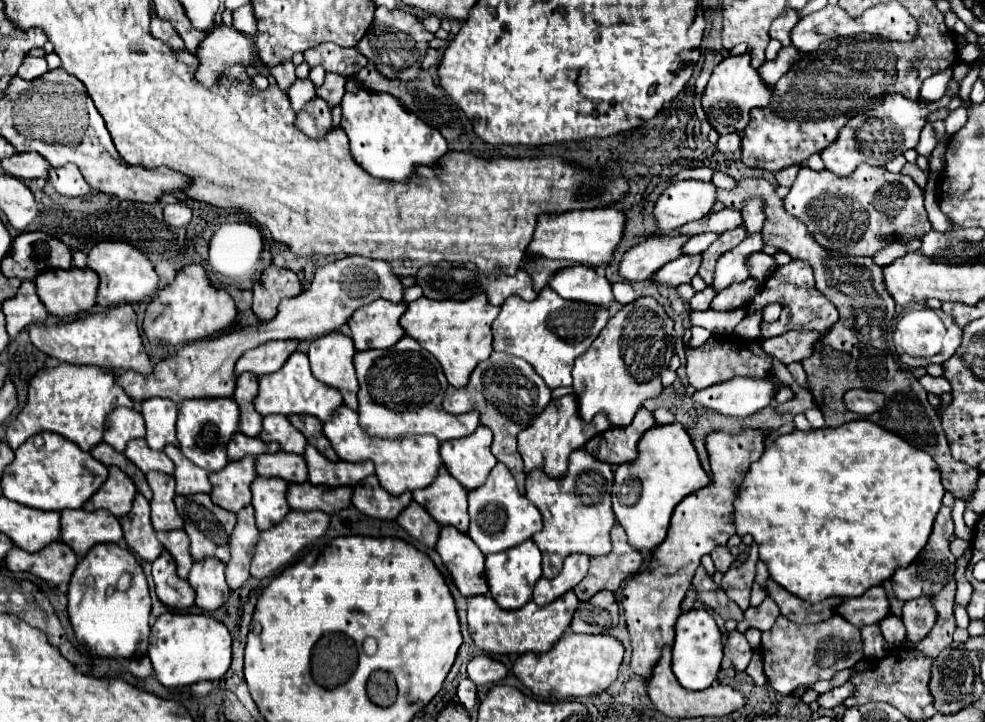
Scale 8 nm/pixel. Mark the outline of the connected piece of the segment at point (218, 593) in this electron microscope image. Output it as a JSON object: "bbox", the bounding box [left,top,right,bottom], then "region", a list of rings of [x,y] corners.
{"bbox":[188,559,230,613],"region":[[[218,559],[194,561],[188,583],[196,591],[196,605],[206,613],[220,609],[230,597],[230,587],[224,579],[224,563]]]}

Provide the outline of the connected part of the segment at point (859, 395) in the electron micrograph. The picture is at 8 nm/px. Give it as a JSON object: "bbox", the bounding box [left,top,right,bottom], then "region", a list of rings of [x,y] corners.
{"bbox":[844,389,886,415],"region":[[[848,389],[844,393],[844,405],[848,411],[860,413],[860,415],[872,415],[882,405],[886,405],[886,397],[878,391],[862,391],[862,389]]]}

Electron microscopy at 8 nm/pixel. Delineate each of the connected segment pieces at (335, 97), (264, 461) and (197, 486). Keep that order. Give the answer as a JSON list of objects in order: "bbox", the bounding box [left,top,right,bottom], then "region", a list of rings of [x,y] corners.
[{"bbox":[318,73,346,107],"region":[[[328,73],[326,75],[326,81],[322,87],[318,87],[318,95],[330,103],[330,107],[338,105],[344,97],[344,85],[346,85],[346,79],[342,79],[340,75],[334,75],[334,73]]]},{"bbox":[256,451,308,483],"region":[[[278,451],[274,455],[270,453],[258,455],[256,473],[260,477],[280,477],[288,483],[296,483],[296,481],[306,481],[306,479],[296,479],[296,477],[308,477],[308,467],[302,455]]]},{"bbox":[164,445,212,495],"region":[[[166,445],[164,451],[176,465],[174,479],[176,479],[178,495],[194,495],[194,493],[210,493],[212,491],[208,473],[202,467],[194,465],[190,459],[186,459],[176,445]]]}]

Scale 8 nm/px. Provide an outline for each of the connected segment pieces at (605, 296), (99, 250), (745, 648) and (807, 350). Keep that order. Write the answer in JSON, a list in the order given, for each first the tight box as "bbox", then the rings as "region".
[{"bbox":[550,265,616,309],"region":[[[574,265],[558,271],[550,279],[550,287],[564,299],[598,305],[602,309],[610,309],[616,301],[608,279],[586,265]]]},{"bbox":[88,241,158,309],"region":[[[100,241],[88,253],[88,267],[98,273],[100,287],[96,303],[102,309],[110,309],[122,303],[138,303],[152,297],[158,291],[158,275],[154,265],[148,261],[144,253],[134,249],[124,241]]]},{"bbox":[726,631,752,671],"region":[[[732,631],[732,633],[728,635],[726,655],[732,659],[732,663],[734,663],[734,667],[736,667],[738,671],[744,671],[744,669],[746,669],[750,657],[752,657],[752,649],[750,649],[750,645],[748,645],[748,641],[746,641],[746,637],[744,637],[742,633]]]},{"bbox":[760,331,822,365],"region":[[[790,331],[786,335],[762,339],[760,347],[768,355],[772,355],[778,361],[782,361],[784,365],[788,365],[792,361],[802,361],[804,357],[808,357],[812,353],[812,349],[814,349],[814,343],[818,343],[820,339],[822,339],[822,335],[818,335],[818,333]]]}]

